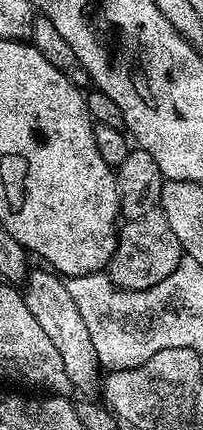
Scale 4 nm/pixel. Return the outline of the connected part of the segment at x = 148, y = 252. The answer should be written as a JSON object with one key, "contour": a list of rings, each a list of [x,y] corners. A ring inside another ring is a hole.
{"contour":[[[162,209],[145,211],[141,219],[127,221],[118,230],[115,250],[111,256],[109,276],[113,284],[120,289],[148,289],[161,279],[165,279],[179,266],[185,254],[181,243],[177,243],[177,235],[173,235],[173,227],[169,227],[169,219],[165,219]]]}

